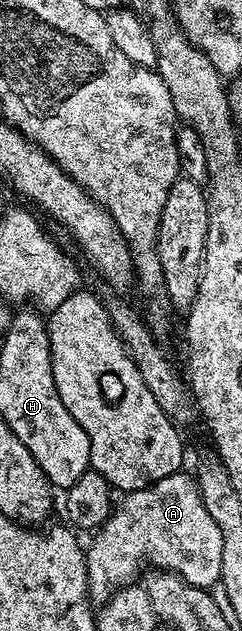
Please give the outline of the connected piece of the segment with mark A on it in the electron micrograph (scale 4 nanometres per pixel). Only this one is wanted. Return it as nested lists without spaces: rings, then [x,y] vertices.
[[[181,470],[170,474],[166,478],[162,478],[158,482],[154,482],[149,488],[143,488],[137,492],[129,492],[123,497],[124,501],[115,505],[114,511],[108,516],[108,521],[100,525],[98,531],[91,537],[92,545],[87,545],[86,555],[88,557],[88,599],[92,602],[103,602],[111,598],[113,592],[131,585],[132,580],[136,575],[141,575],[140,567],[143,566],[144,560],[149,560],[152,566],[165,572],[176,572],[188,584],[193,584],[195,588],[211,589],[214,584],[219,581],[220,571],[222,570],[222,530],[218,530],[218,525],[215,524],[214,518],[210,518],[210,514],[206,511],[204,499],[200,493],[200,488],[197,486],[195,479],[191,475],[187,476],[187,471]]]

